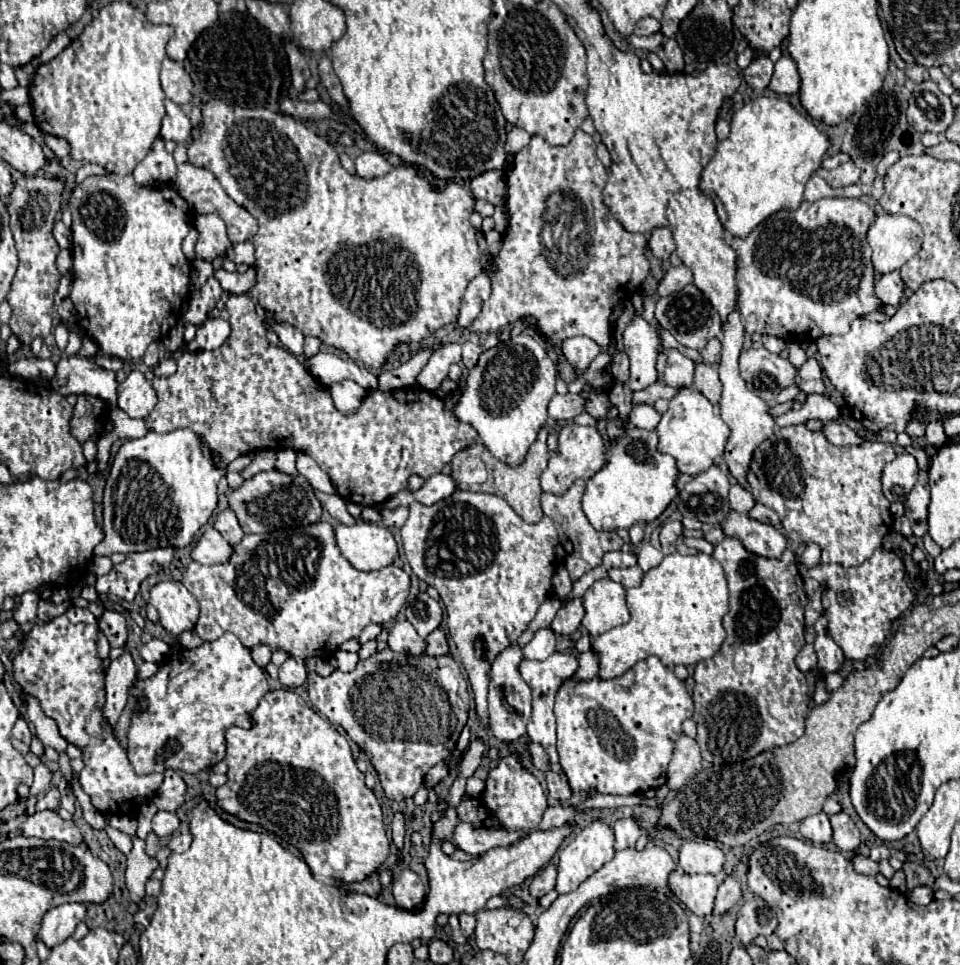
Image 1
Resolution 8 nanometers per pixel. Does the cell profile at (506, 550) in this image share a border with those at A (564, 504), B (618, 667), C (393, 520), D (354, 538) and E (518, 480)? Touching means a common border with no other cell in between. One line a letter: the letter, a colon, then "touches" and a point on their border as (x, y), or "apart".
A: touches (554, 526)
B: apart
C: touches (406, 519)
D: touches (399, 546)
E: touches (507, 503)

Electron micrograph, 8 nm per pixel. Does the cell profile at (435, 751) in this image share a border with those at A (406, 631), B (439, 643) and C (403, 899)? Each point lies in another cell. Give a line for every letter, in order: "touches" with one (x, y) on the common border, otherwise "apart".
A: touches (406, 653)
B: touches (436, 655)
C: apart

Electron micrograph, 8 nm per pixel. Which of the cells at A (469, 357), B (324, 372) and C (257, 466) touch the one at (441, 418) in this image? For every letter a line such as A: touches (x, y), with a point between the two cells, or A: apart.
A: apart
B: touches (313, 375)
C: touches (266, 449)

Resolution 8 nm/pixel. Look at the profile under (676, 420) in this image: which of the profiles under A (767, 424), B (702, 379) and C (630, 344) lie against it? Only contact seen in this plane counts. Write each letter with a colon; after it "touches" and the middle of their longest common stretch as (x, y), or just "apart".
A: touches (727, 427)
B: touches (705, 397)
C: apart

